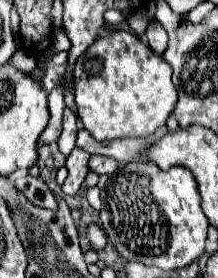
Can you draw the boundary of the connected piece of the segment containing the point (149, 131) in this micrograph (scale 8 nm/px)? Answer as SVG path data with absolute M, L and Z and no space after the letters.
M113 31L97 39L75 61L73 79L77 113L85 129L97 141L151 137L155 131L165 129L165 121L177 103L177 89L171 83L169 63L129 31Z

